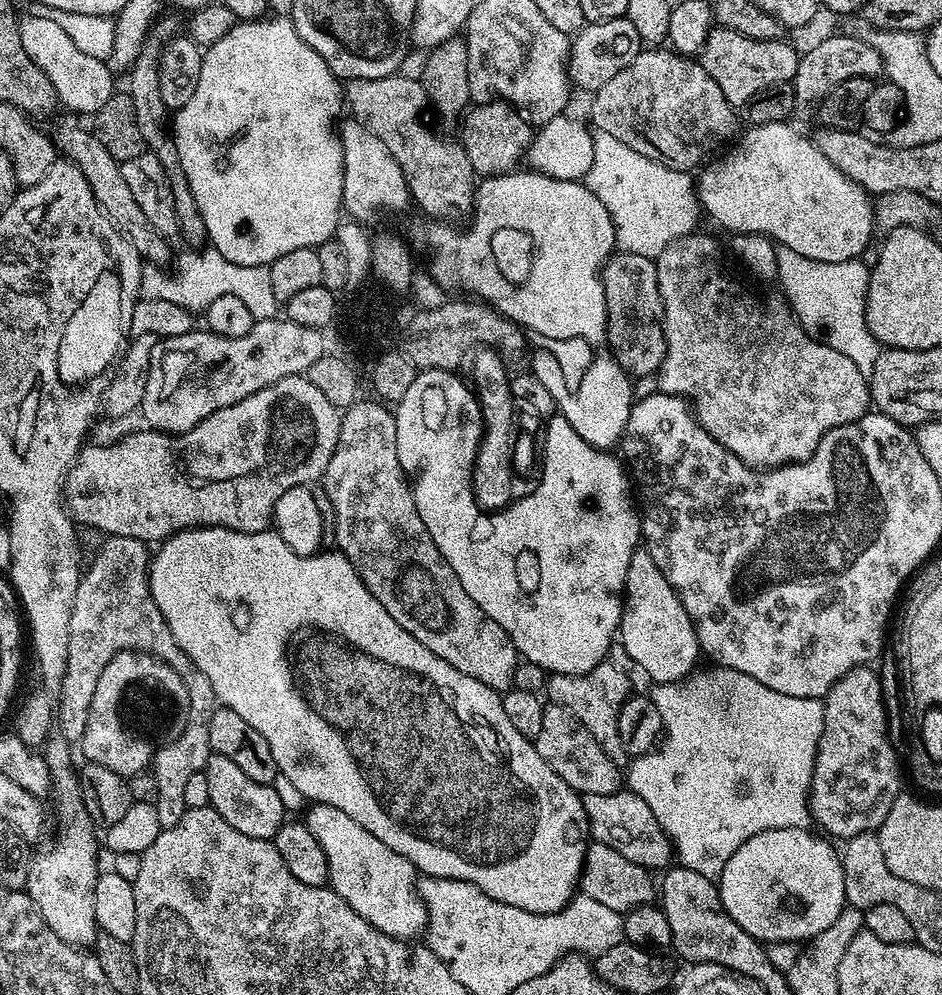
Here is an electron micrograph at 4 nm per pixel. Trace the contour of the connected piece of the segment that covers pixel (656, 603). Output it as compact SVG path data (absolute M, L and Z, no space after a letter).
M638 550L630 558L618 644L649 676L649 681L657 684L675 684L685 679L697 667L696 659L702 656L691 618L686 614L678 594L670 586L666 574L654 566L654 558L650 558L646 550Z

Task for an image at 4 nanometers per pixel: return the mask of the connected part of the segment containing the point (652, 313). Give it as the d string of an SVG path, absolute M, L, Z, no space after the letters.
M617 251L609 259L602 269L602 279L604 281L604 293L606 294L606 306L608 307L608 331L606 333L606 344L609 344L610 354L622 366L622 370L633 378L639 376L655 377L662 366L662 358L666 358L666 338L664 337L664 307L662 306L662 294L658 290L658 270L656 261L653 257L643 256L642 254L630 254L629 252Z

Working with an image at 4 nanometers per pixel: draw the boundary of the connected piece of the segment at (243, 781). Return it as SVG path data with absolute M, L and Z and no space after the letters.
M213 752L204 767L206 782L210 785L210 806L234 826L241 834L250 834L250 838L272 840L279 828L286 822L284 816L284 800L271 784L254 782L230 758L222 758L222 754Z

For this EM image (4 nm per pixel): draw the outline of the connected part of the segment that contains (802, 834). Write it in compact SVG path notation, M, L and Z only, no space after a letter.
M775 828L762 830L754 838L746 838L730 862L718 877L720 901L724 912L746 930L755 940L765 945L792 944L795 940L807 942L813 940L826 926L834 926L838 914L846 907L844 899L844 866L841 857L827 844L823 835L815 836L808 828Z

